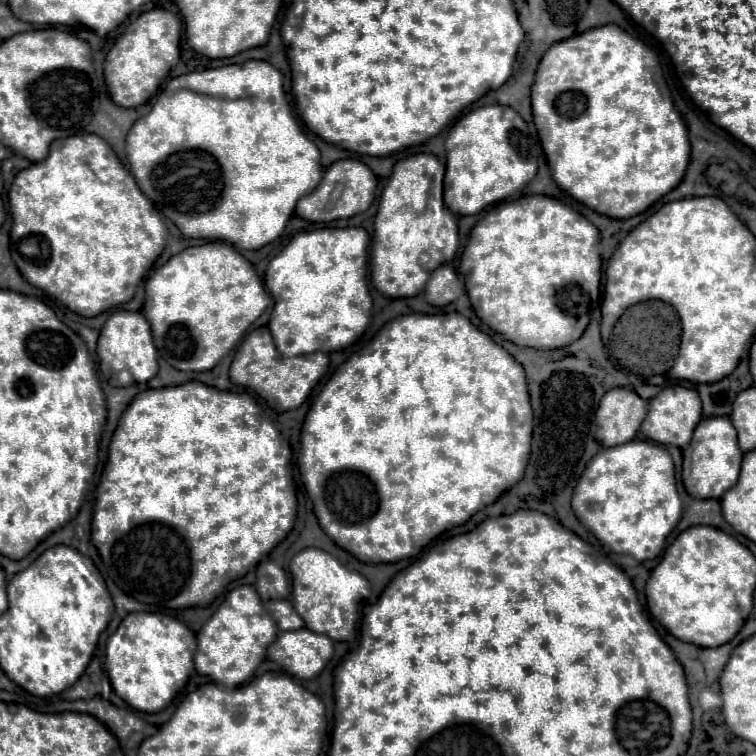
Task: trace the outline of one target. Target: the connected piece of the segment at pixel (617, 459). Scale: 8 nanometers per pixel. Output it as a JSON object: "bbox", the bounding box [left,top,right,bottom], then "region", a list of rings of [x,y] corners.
{"bbox":[572,440,682,562],"region":[[[630,440],[622,446],[600,450],[590,460],[574,488],[572,510],[578,520],[612,552],[634,556],[640,562],[658,558],[664,551],[670,532],[682,518],[682,500],[676,490],[672,456],[665,446],[648,440]]]}

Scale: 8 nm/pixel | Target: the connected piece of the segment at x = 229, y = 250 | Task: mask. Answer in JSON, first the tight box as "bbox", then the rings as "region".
{"bbox":[142,242,272,372],"region":[[[206,242],[202,246],[192,246],[182,250],[180,254],[172,256],[164,266],[156,268],[148,276],[144,288],[146,288],[146,300],[142,314],[148,318],[152,326],[154,344],[160,356],[172,368],[184,372],[212,370],[218,364],[218,360],[238,344],[248,326],[272,301],[254,266],[234,246],[226,242]]]}

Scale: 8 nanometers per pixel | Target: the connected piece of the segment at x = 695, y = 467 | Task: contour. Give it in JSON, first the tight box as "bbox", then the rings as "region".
{"bbox":[682,416,742,498],"region":[[[728,416],[702,420],[691,443],[683,450],[682,480],[687,492],[694,498],[722,498],[722,494],[736,484],[742,456],[736,428]]]}

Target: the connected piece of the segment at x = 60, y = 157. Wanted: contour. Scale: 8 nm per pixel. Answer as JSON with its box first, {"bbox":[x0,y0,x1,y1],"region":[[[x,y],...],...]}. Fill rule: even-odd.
{"bbox":[10,134,168,318],"region":[[[96,134],[56,140],[46,160],[22,170],[22,182],[18,172],[10,188],[10,212],[14,218],[10,254],[22,278],[86,318],[134,298],[140,280],[146,278],[146,272],[162,254],[168,234],[152,200],[140,192],[136,180],[122,166],[108,142]]]}

